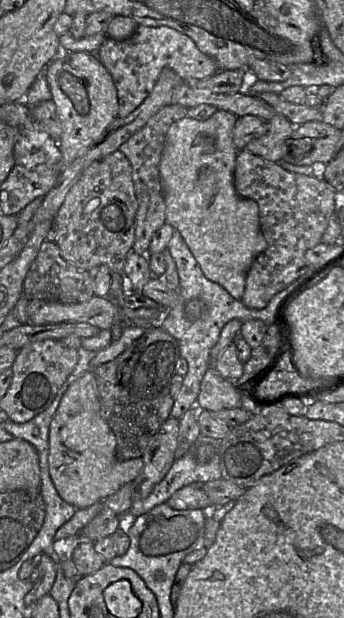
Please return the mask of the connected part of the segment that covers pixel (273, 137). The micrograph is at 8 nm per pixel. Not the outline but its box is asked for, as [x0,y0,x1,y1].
[243,114,294,162]

